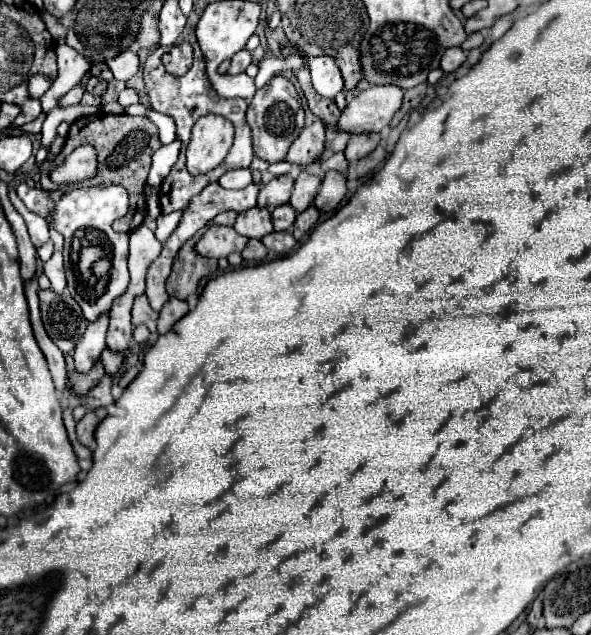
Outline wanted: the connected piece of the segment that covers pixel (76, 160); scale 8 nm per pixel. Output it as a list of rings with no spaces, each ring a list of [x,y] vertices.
[[[82,144],[66,160],[50,170],[50,180],[56,184],[76,184],[94,178],[98,172],[98,156],[94,146]]]

